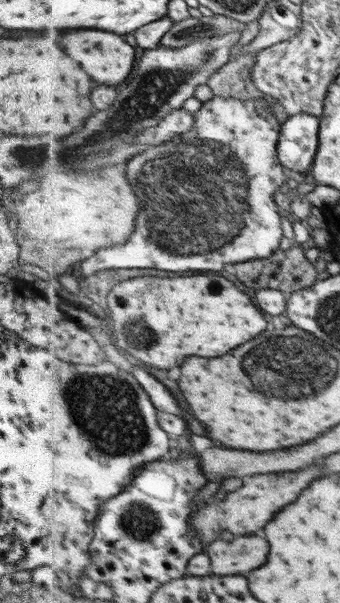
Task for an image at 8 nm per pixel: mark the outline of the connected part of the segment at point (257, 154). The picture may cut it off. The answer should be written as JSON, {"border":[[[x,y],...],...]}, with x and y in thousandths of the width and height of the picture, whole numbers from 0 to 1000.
{"border":[[[629,159],[621,166],[609,166],[591,172],[588,181],[571,187],[574,211],[550,222],[526,224],[509,234],[485,234],[456,242],[432,242],[400,259],[391,259],[368,274],[379,274],[379,297],[409,323],[409,330],[421,333],[421,350],[409,353],[409,367],[403,367],[403,380],[397,390],[385,393],[379,403],[350,410],[350,423],[338,423],[332,415],[297,413],[297,420],[285,416],[265,428],[256,428],[226,441],[179,441],[203,468],[215,473],[235,463],[262,463],[279,456],[285,449],[309,449],[309,446],[485,446],[485,449],[650,449],[662,446],[662,439],[679,441],[715,436],[732,431],[774,430],[797,426],[821,415],[821,403],[841,390],[841,380],[832,376],[824,345],[809,338],[809,317],[844,300],[844,289],[832,284],[832,274],[821,264],[818,237],[829,222],[829,206],[809,196],[809,191],[791,181],[791,176],[768,164],[662,164],[662,161]]]}

